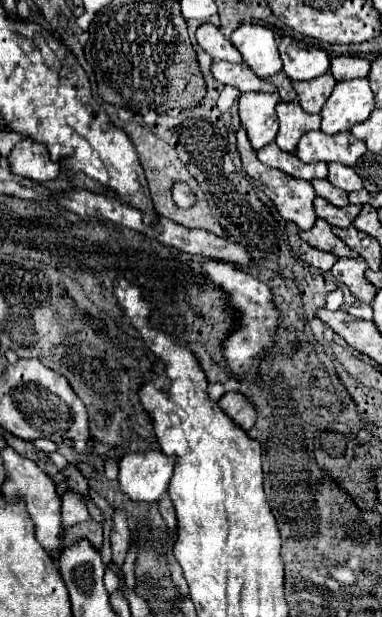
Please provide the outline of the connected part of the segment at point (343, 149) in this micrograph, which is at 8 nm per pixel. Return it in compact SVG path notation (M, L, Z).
M322 130L308 132L300 138L296 156L302 162L342 162L346 166L354 166L356 160L366 152L366 144L354 138L350 132L340 134L324 134Z

